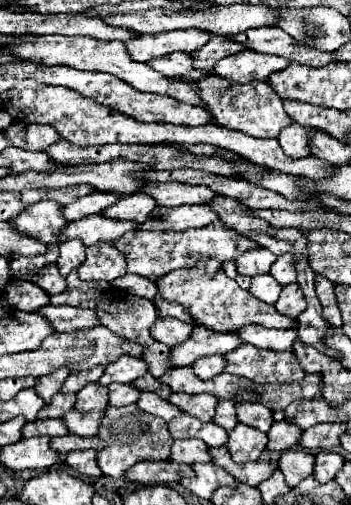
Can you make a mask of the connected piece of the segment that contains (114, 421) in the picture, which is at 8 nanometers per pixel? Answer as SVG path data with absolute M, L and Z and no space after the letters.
M135 404L123 406L123 408L107 406L107 410L101 418L101 430L97 436L107 442L107 446L97 452L99 468L103 470L103 474L113 476L113 478L121 478L133 464L137 464L141 460L169 458L169 448L173 444L173 438L167 430L167 422L157 416L137 410Z

